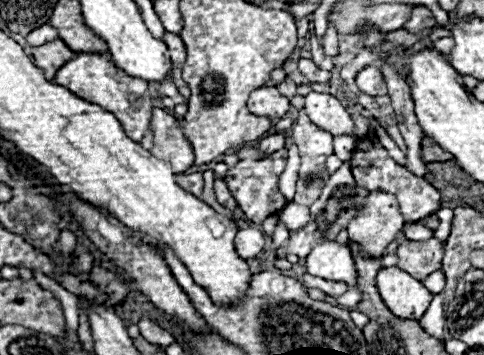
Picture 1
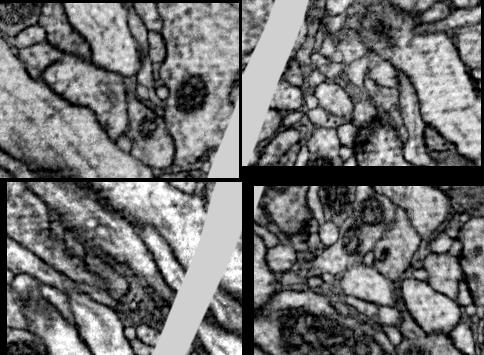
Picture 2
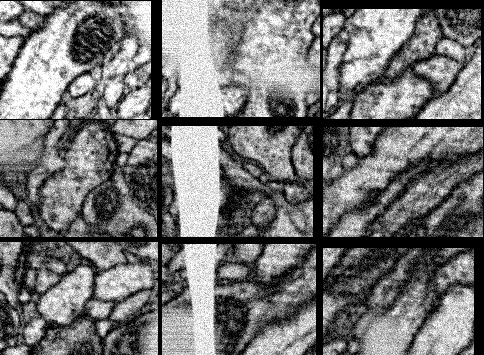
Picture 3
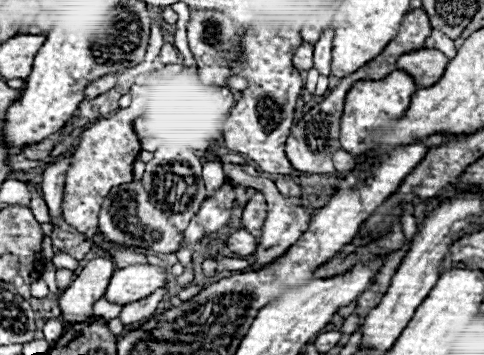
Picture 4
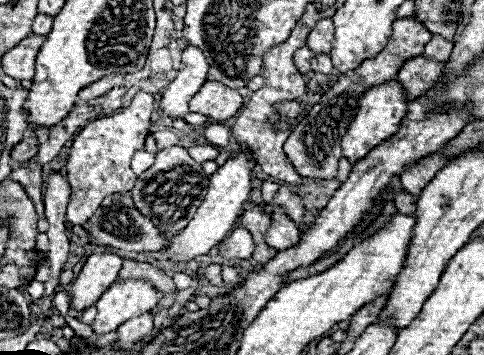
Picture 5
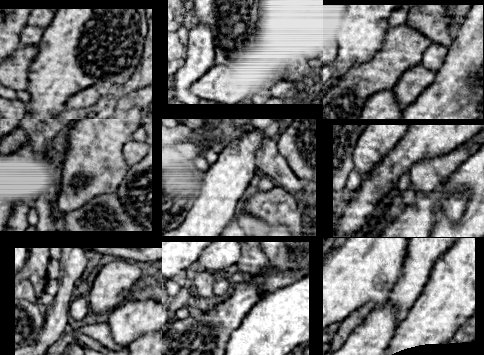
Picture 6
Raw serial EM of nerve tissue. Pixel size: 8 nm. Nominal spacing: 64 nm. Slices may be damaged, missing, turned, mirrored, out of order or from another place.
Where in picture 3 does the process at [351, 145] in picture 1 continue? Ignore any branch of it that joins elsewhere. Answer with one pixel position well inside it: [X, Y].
[125, 145]

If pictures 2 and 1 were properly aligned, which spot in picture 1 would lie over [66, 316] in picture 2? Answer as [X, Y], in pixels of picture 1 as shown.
[69, 315]

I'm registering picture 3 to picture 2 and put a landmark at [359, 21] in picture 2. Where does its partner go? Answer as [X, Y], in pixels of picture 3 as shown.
[114, 29]

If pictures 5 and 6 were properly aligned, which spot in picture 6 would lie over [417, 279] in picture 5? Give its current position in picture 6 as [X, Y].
[407, 280]

